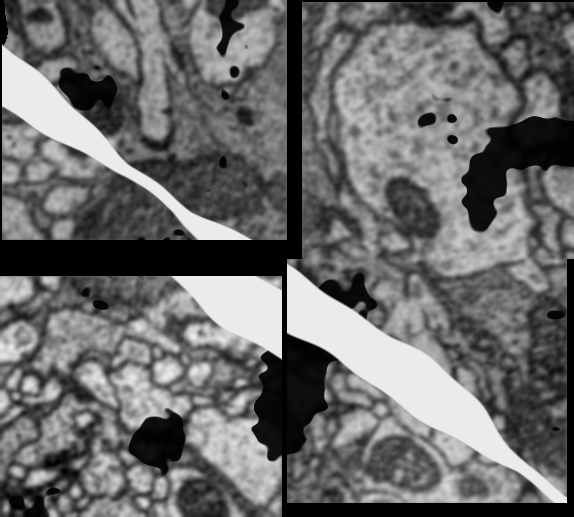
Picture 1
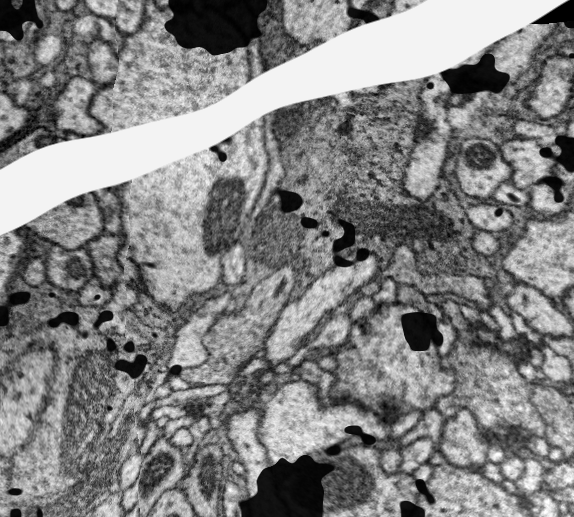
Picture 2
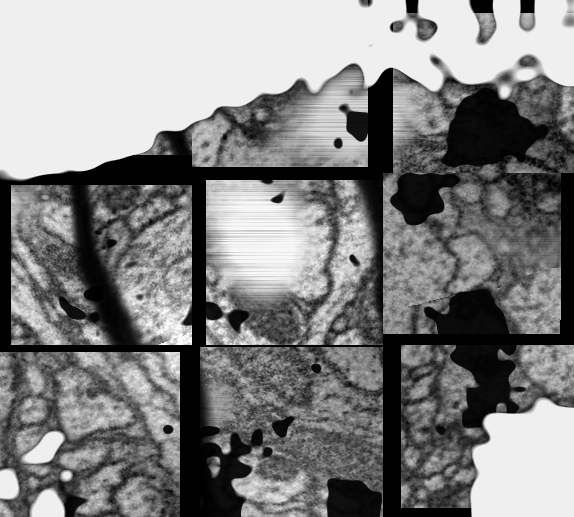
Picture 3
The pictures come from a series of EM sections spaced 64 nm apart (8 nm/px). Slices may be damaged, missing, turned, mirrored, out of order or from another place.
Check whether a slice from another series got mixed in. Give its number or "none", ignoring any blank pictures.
none

